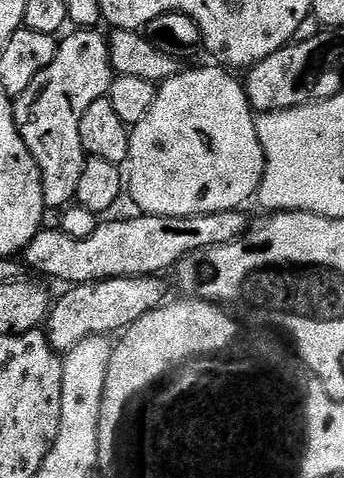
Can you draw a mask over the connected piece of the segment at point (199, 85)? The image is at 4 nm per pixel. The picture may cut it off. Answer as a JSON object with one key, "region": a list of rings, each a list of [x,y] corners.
{"region":[[[211,65],[212,67],[196,67],[193,71],[188,71],[188,69],[181,70],[179,75],[170,77],[165,81],[165,83],[159,84],[156,88],[156,96],[154,97],[154,105],[150,105],[150,113],[146,113],[146,117],[142,117],[142,121],[138,121],[136,127],[131,128],[130,134],[132,140],[130,141],[130,153],[128,154],[128,161],[126,164],[126,191],[130,196],[132,194],[132,199],[137,203],[139,210],[145,215],[161,215],[162,217],[190,217],[191,215],[209,215],[210,213],[222,213],[223,211],[234,211],[243,208],[244,202],[248,198],[255,196],[260,190],[260,182],[264,176],[264,150],[262,145],[258,141],[258,133],[256,132],[256,115],[254,114],[252,107],[248,103],[248,95],[244,91],[244,84],[239,78],[235,79],[235,74],[229,73],[223,66]]]}

